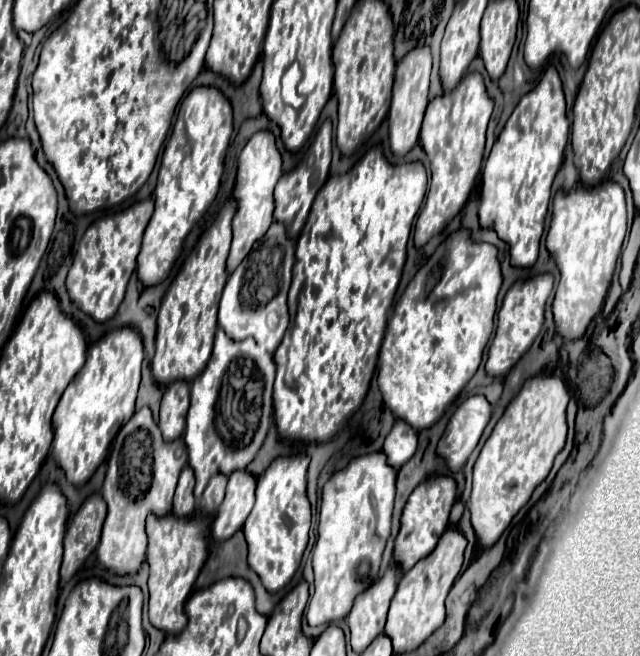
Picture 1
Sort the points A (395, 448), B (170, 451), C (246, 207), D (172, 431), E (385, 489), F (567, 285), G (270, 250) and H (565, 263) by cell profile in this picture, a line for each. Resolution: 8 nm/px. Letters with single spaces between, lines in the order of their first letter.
A
B
C
D
E
F H
G

